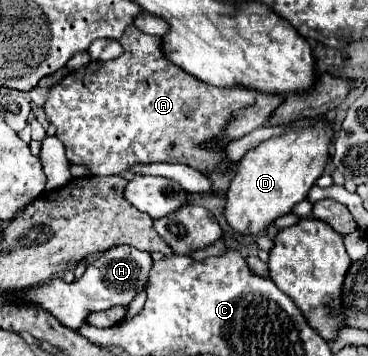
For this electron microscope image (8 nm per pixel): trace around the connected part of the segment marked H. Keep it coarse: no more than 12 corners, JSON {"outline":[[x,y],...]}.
{"outline":[[115,245],[81,279],[19,293],[79,329],[147,287],[151,255]]}

